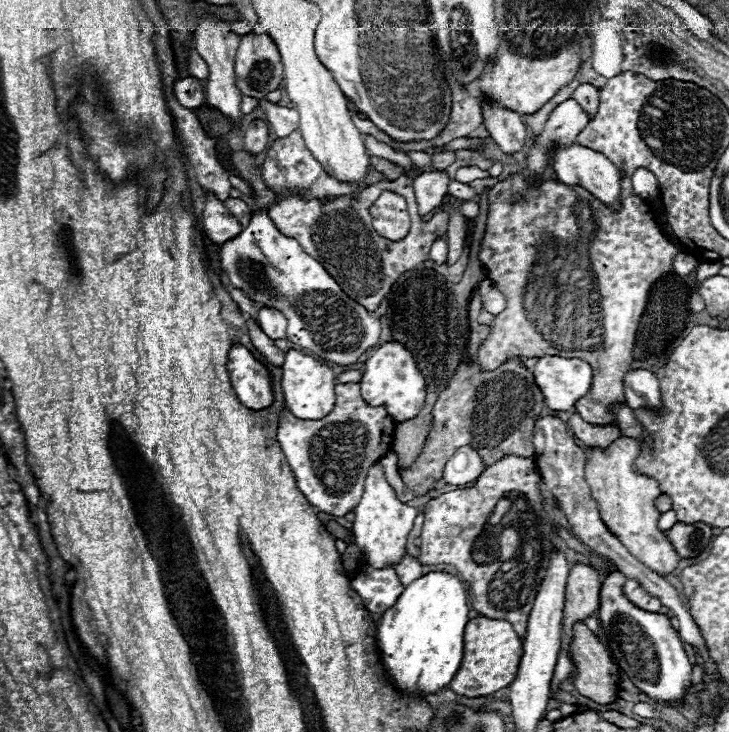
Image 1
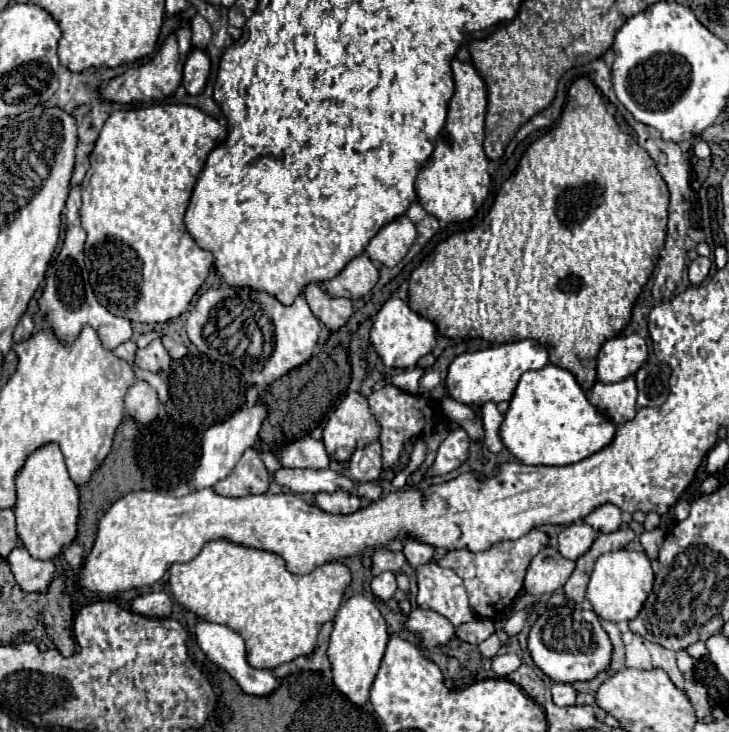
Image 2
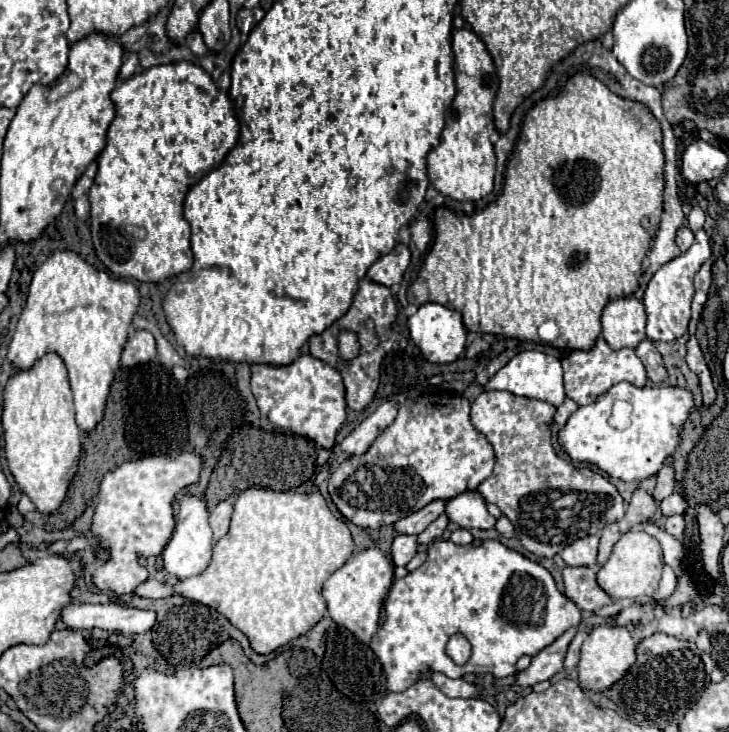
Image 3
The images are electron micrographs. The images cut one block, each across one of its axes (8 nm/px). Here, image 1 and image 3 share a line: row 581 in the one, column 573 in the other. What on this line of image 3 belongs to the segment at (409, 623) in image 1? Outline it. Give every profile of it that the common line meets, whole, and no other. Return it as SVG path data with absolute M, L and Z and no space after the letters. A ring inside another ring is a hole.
M620 382L612 386L606 394L598 396L596 402L588 406L580 406L560 432L560 444L572 458L572 462L590 462L596 464L602 472L612 478L620 478L624 482L646 480L656 476L664 462L674 456L682 440L682 428L690 422L690 414L694 410L694 394L684 386L632 386L628 382Z

